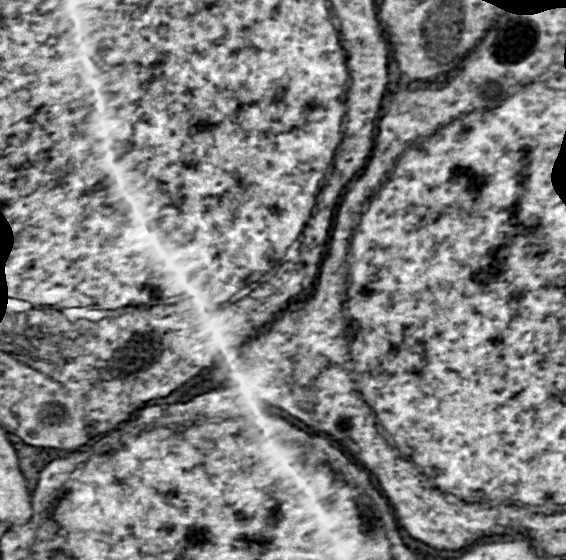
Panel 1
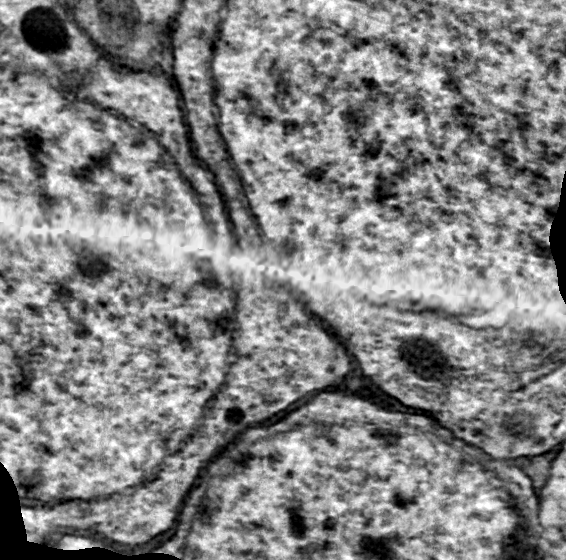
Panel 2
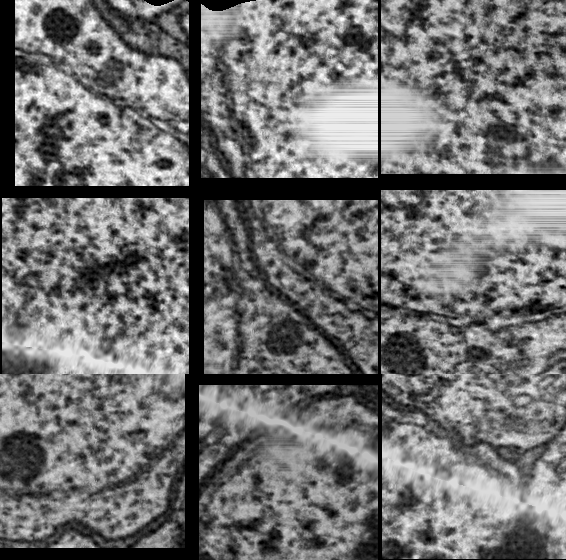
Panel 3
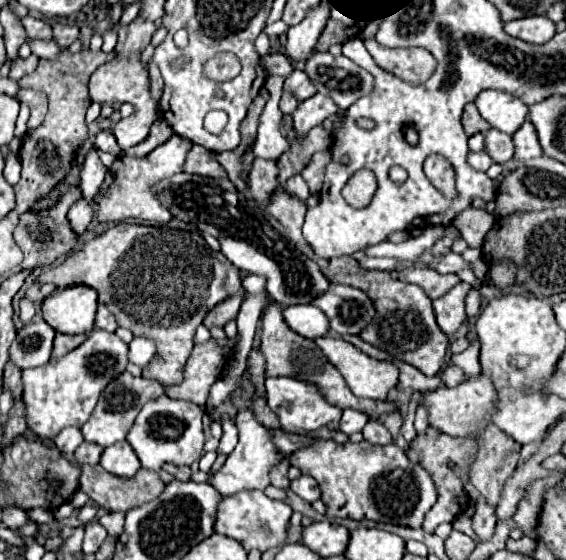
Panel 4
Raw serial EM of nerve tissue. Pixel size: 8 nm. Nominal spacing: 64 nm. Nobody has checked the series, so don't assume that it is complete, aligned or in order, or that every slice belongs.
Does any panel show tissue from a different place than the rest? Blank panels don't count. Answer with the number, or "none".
4

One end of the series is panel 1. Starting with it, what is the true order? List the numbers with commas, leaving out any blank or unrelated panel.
1, 2, 3

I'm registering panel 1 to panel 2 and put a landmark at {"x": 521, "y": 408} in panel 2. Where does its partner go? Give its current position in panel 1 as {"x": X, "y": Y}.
{"x": 49, "y": 399}

